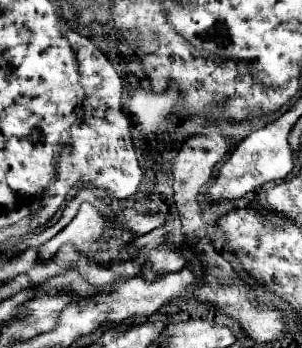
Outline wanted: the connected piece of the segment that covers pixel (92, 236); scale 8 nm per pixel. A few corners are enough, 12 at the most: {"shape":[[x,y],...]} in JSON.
{"shape":[[91,204],[47,244],[47,262],[71,242],[83,256],[109,268],[135,252],[135,236],[111,226]]}

